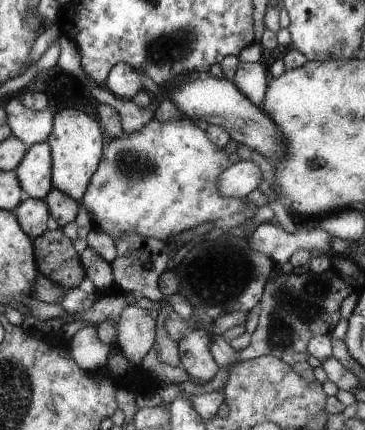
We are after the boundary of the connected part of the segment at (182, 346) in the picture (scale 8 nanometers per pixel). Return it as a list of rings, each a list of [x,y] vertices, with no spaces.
[[[197,329],[178,342],[180,369],[203,385],[209,383],[220,369],[209,351],[210,340],[203,329]]]

